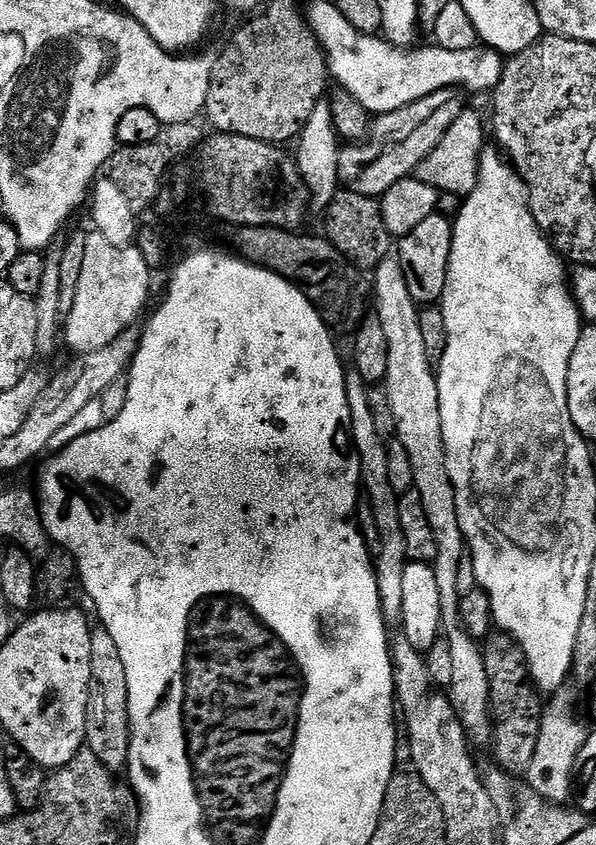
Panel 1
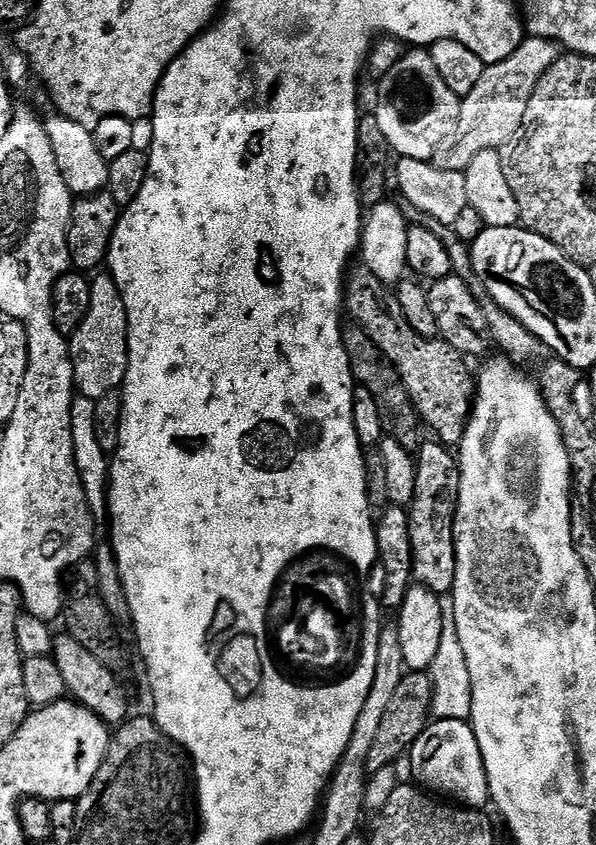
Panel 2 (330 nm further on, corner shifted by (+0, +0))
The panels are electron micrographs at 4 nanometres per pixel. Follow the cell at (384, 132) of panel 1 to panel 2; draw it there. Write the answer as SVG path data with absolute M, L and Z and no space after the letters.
M528 36L520 43L518 50L510 54L510 58L487 65L482 78L478 78L478 86L474 86L474 90L461 99L458 138L447 145L443 154L435 157L435 167L443 172L464 172L470 162L482 154L482 150L500 150L503 144L511 145L525 127L526 106L530 106L530 98L542 74L546 74L546 70L550 70L552 63L561 55L561 49L552 40Z

